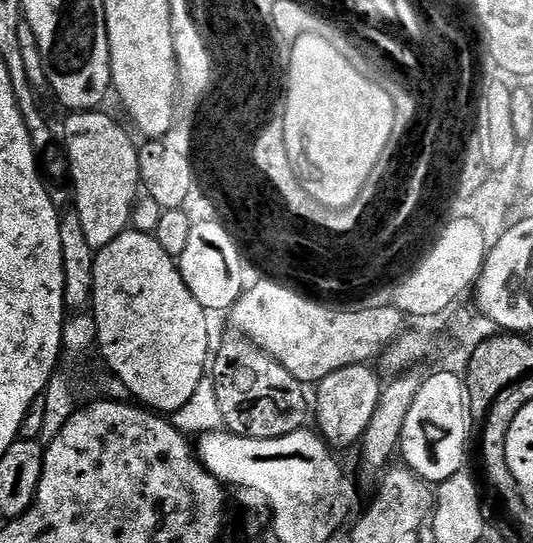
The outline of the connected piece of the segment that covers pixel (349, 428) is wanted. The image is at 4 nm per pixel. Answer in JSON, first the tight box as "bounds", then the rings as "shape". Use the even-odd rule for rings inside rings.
{"bounds":[313,363,381,448],"shape":[[[358,363],[352,367],[342,367],[329,377],[320,379],[313,391],[313,423],[324,443],[332,448],[349,447],[358,444],[363,438],[365,429],[377,409],[381,382],[370,371],[370,366]]]}

